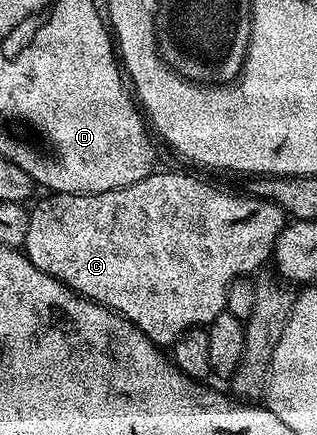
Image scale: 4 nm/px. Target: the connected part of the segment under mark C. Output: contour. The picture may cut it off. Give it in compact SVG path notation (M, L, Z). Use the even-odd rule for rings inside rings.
M172 170L166 171L165 174L160 173L154 172L150 176L146 176L146 180L138 180L138 184L130 184L126 188L118 188L101 194L49 193L44 196L48 198L42 199L40 203L37 201L31 207L26 228L26 240L22 249L34 264L34 268L42 268L42 272L54 276L59 282L64 282L83 298L90 298L99 306L105 306L106 309L130 320L155 346L168 348L187 330L207 327L208 323L214 320L214 316L225 313L228 285L236 278L255 275L257 273L255 270L267 258L269 261L273 257L276 238L284 231L286 225L286 215L271 200L255 196L239 198L238 195L227 194L226 191L219 190L218 187L211 186L210 183L203 182L202 179L195 178L192 174L175 174Z

